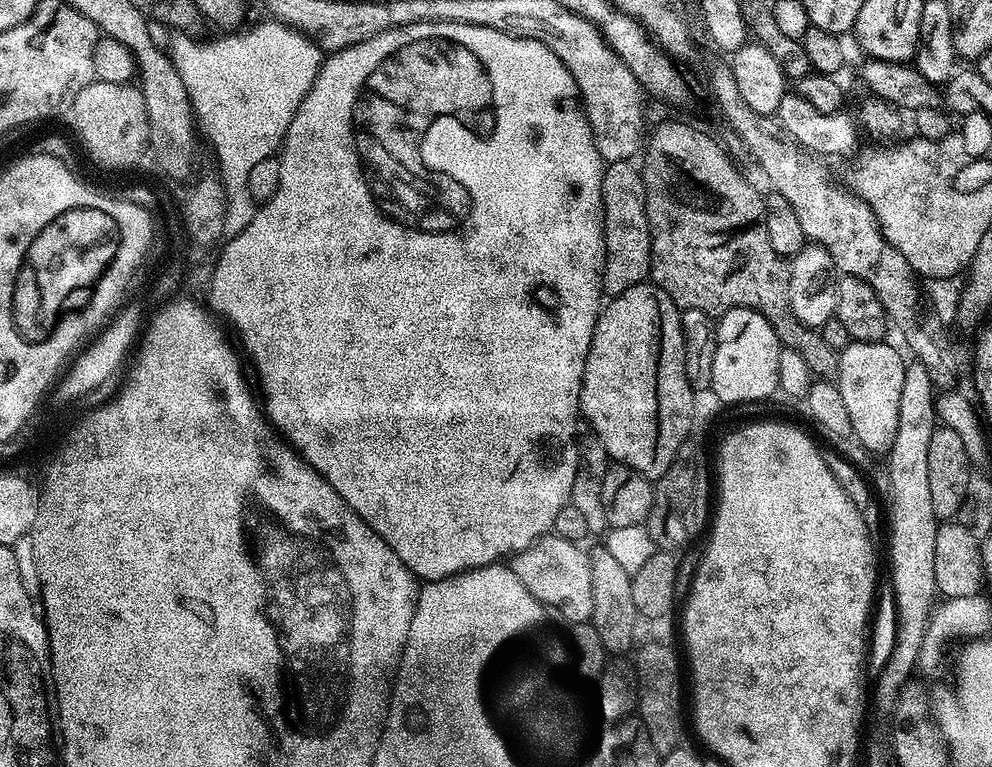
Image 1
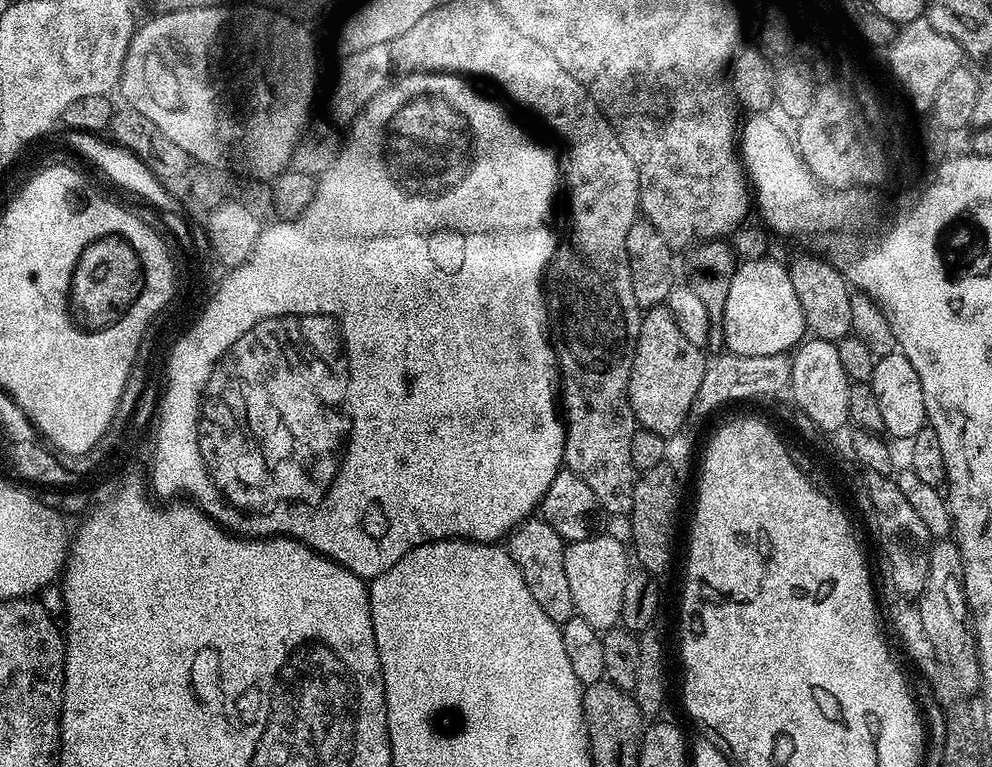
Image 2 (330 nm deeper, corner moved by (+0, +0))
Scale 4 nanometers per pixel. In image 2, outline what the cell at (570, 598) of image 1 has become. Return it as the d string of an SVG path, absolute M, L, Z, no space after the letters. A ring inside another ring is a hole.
M593 534L582 542L565 547L566 579L570 585L570 598L574 598L576 615L590 622L596 632L603 634L621 623L623 594L630 573L628 560L630 564L630 552L625 544L607 534Z

